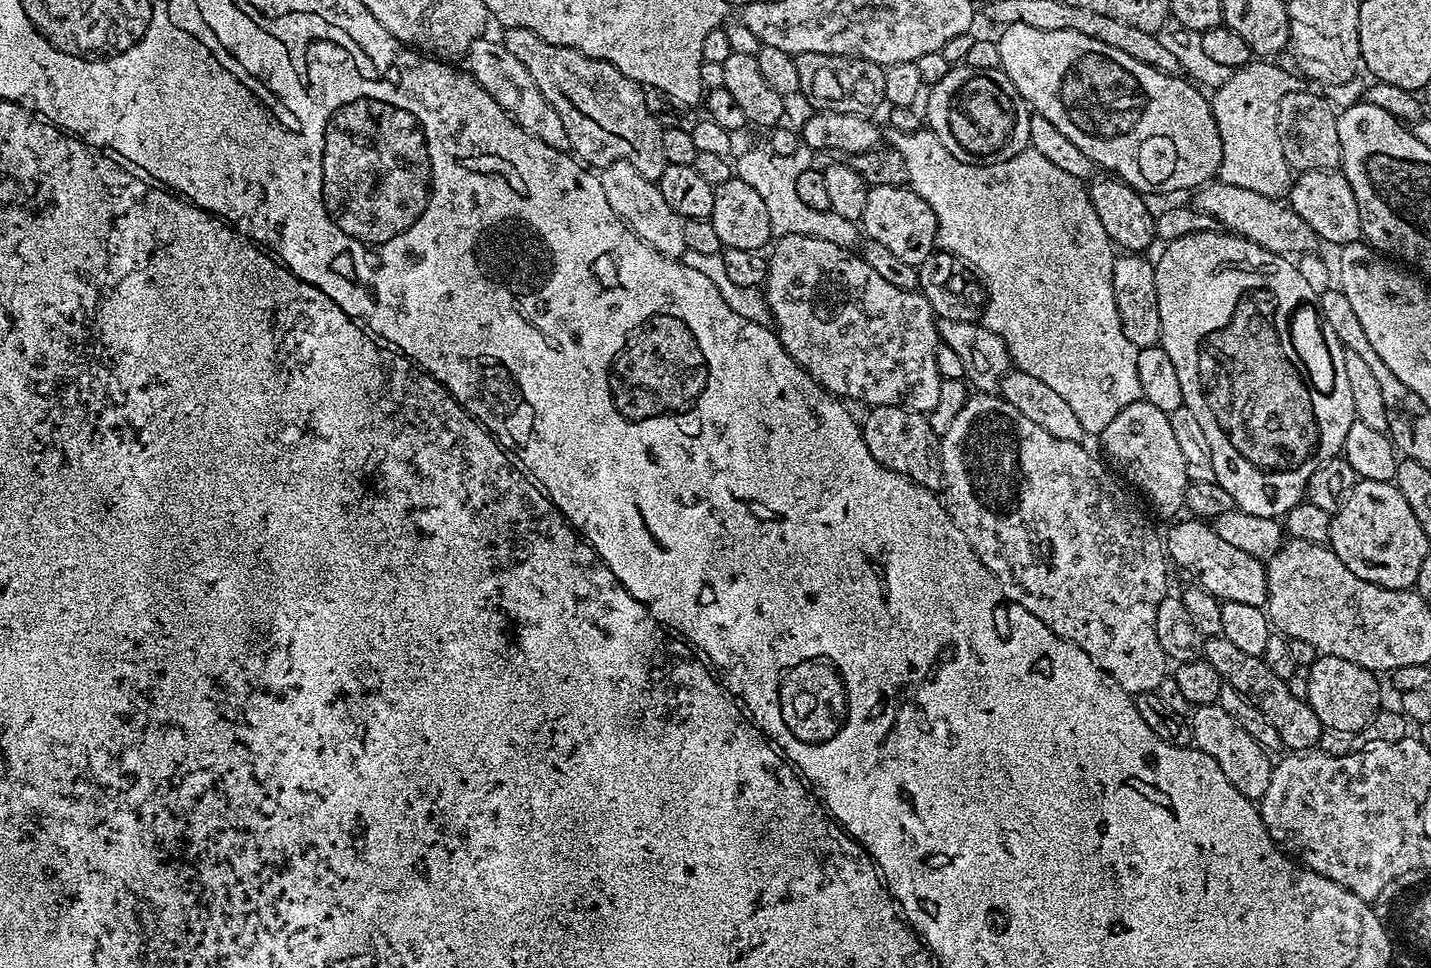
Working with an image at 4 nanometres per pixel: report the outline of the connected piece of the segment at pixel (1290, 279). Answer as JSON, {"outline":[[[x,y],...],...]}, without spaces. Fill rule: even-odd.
{"outline":[[[1224,230],[1186,234],[1184,238],[1169,240],[1163,245],[1164,253],[1160,261],[1155,261],[1156,289],[1158,290],[1158,314],[1162,318],[1160,344],[1170,354],[1174,370],[1178,370],[1178,383],[1182,386],[1184,406],[1189,407],[1194,418],[1202,426],[1202,434],[1210,446],[1211,466],[1216,475],[1216,483],[1230,494],[1233,505],[1246,514],[1275,516],[1282,518],[1294,505],[1305,499],[1310,474],[1318,470],[1327,460],[1343,453],[1346,434],[1356,421],[1354,401],[1350,398],[1350,385],[1346,383],[1346,362],[1339,355],[1332,353],[1328,345],[1329,337],[1322,327],[1318,294],[1298,274],[1295,263],[1287,256],[1266,250],[1242,236],[1229,234]]]}

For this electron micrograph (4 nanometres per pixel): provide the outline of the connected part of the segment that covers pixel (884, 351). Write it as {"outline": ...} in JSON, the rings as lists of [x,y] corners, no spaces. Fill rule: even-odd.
{"outline":[[[790,234],[779,237],[771,245],[768,256],[768,276],[762,285],[762,295],[781,346],[788,351],[790,358],[794,358],[799,368],[806,370],[806,374],[810,374],[810,378],[817,380],[827,392],[831,392],[837,398],[858,398],[869,406],[898,406],[910,412],[925,414],[934,410],[934,406],[938,403],[938,386],[942,379],[940,364],[936,361],[936,348],[941,347],[940,332],[936,328],[938,319],[936,313],[933,312],[930,302],[926,302],[926,298],[921,296],[919,291],[907,292],[898,290],[898,286],[890,286],[890,282],[886,282],[886,278],[879,276],[865,262],[863,255],[857,254],[853,249],[843,248],[834,242],[826,242],[822,238]]]}

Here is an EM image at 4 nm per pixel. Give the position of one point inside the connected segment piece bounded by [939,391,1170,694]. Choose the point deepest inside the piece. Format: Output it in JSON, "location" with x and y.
{"location":[1064,541]}

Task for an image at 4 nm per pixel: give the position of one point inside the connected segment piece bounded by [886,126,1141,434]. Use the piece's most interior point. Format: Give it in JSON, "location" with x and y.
{"location":[1029,230]}

